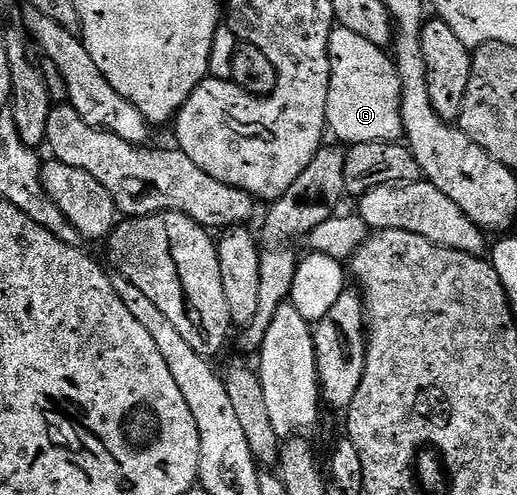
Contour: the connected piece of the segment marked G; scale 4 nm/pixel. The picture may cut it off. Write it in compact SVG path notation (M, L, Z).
M337 25L329 38L329 60L331 81L325 114L328 134L342 139L337 141L345 145L398 142L404 136L405 126L401 116L401 82L390 52Z

